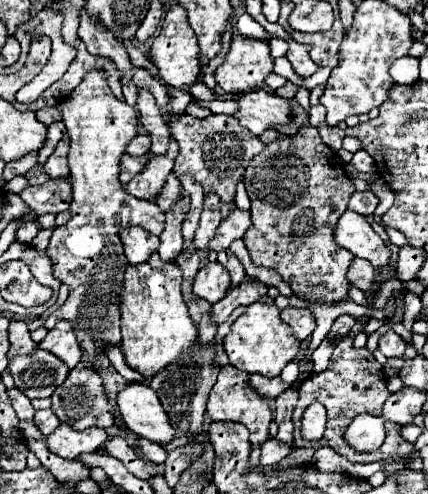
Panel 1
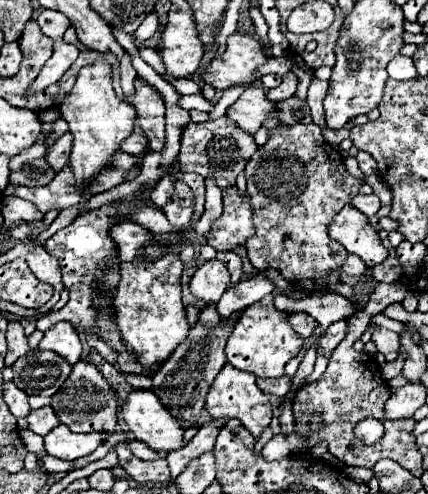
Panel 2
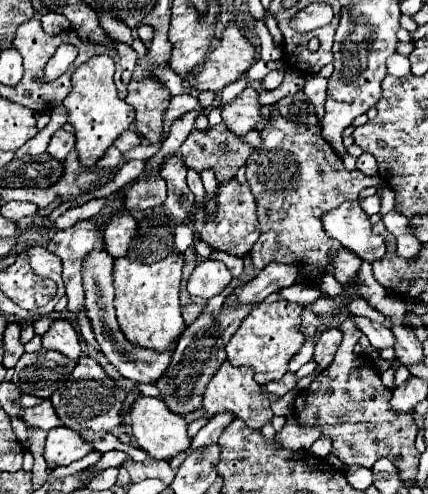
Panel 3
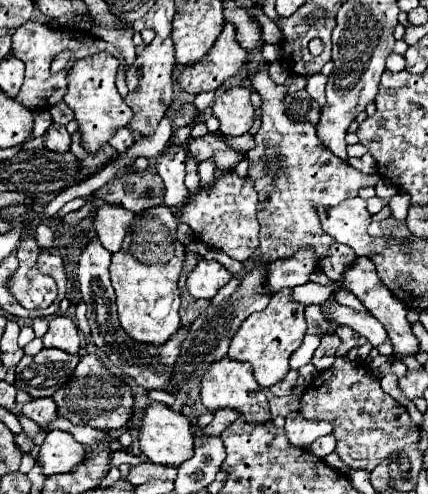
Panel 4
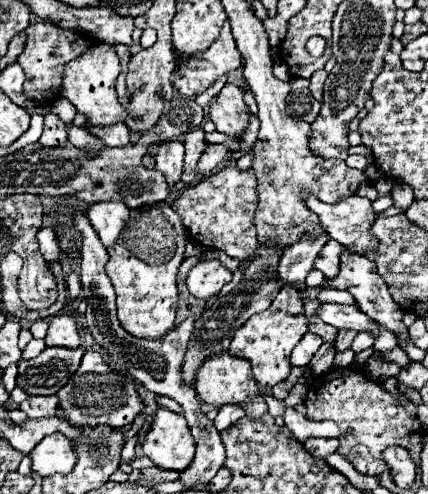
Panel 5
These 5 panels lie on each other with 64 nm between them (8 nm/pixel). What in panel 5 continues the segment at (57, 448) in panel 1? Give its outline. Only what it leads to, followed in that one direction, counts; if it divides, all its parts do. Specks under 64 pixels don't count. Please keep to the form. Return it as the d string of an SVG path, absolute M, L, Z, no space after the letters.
M60 432L44 436L38 446L30 452L32 470L42 478L50 474L68 474L76 466L76 450L72 448L72 440Z

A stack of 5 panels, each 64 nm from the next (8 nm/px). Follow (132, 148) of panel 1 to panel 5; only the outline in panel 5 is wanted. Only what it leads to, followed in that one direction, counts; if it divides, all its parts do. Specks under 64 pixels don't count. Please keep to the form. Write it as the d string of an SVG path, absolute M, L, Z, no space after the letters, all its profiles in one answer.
M114 124L108 128L90 128L94 136L98 136L106 146L128 146L130 144L130 130L126 124Z

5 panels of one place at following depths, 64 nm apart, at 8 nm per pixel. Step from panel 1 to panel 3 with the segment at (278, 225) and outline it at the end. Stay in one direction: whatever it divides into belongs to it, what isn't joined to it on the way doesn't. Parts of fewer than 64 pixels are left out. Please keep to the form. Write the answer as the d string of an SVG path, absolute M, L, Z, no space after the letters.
M276 110L272 112L274 118L266 124L262 130L262 146L254 150L246 162L246 178L252 188L252 194L256 198L258 206L258 222L260 222L260 238L254 244L250 252L250 260L254 268L262 270L270 262L280 264L296 264L300 268L300 276L306 284L316 284L324 274L328 274L328 268L332 260L336 258L336 252L342 248L336 240L328 238L322 228L322 214L330 212L332 208L338 208L348 198L358 198L358 192L366 186L378 186L378 176L364 176L362 172L354 170L348 172L342 164L342 158L332 150L332 146L322 138L320 126L310 124L292 124L286 122Z

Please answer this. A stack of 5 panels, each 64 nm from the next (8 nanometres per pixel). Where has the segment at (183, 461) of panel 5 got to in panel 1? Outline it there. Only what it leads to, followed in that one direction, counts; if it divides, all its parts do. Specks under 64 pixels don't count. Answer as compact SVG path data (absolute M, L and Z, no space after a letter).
M128 382L116 398L128 430L156 444L168 444L178 432L172 428L156 392L144 382Z

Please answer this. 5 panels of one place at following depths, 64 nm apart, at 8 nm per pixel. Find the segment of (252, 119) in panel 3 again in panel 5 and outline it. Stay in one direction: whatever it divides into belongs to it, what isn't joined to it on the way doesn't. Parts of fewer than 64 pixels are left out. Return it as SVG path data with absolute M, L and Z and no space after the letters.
M226 84L210 102L208 116L216 124L218 132L242 136L250 120L250 110L244 102L244 90L236 84Z

